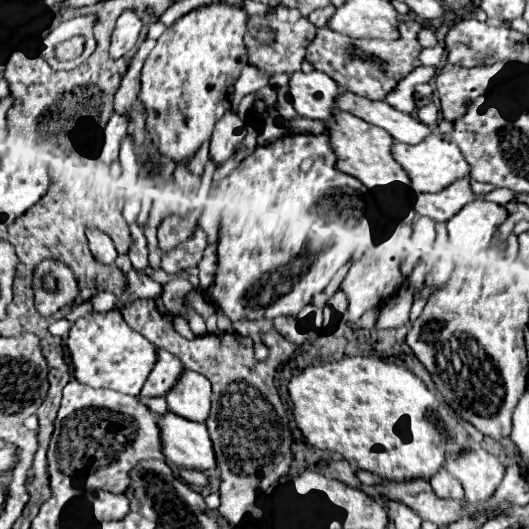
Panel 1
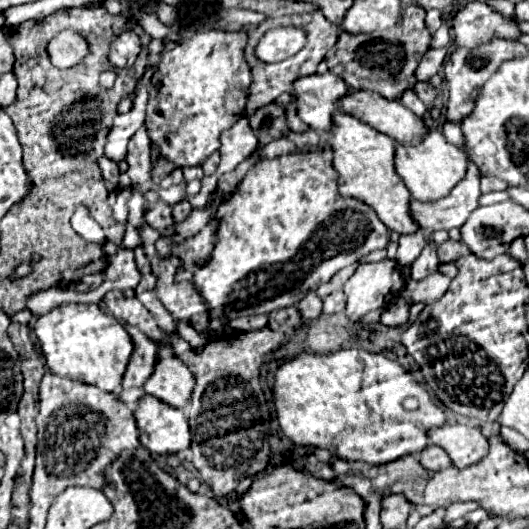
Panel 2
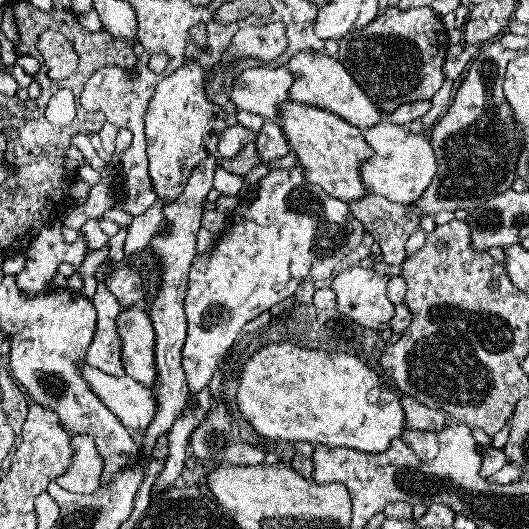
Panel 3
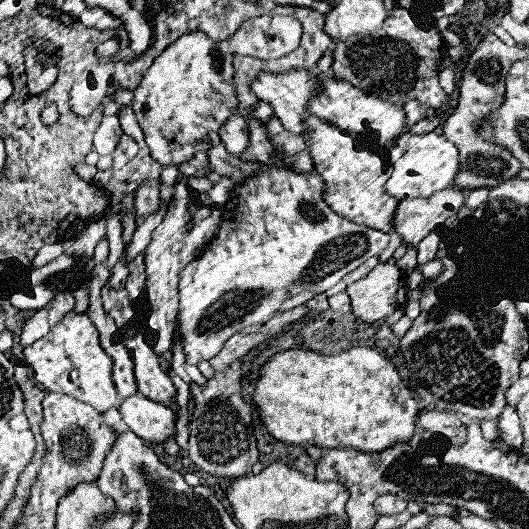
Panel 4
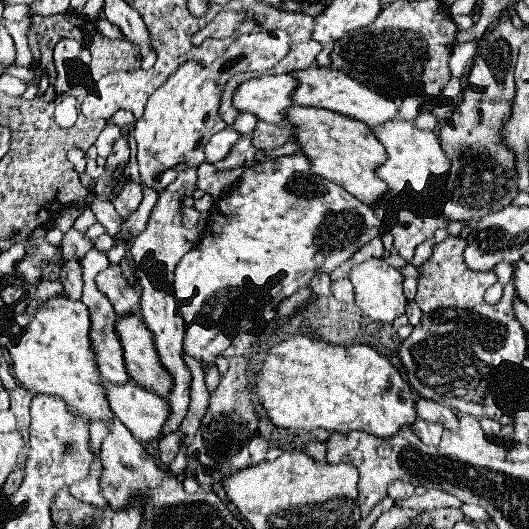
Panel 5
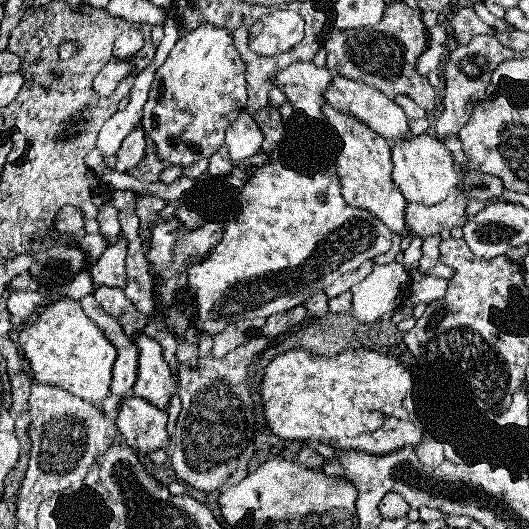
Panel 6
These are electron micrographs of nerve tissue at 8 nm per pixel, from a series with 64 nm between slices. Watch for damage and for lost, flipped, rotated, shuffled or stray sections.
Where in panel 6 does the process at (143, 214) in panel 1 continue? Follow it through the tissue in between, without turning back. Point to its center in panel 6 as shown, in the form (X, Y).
(131, 156)

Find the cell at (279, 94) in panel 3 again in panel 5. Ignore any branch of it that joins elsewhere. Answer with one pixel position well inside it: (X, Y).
(268, 95)

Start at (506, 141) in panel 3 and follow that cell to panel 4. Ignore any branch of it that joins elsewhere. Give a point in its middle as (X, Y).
(486, 165)

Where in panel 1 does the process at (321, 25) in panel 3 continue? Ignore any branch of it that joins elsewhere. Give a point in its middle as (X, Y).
(368, 17)

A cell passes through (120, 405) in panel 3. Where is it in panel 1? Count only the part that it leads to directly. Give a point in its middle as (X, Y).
(188, 445)

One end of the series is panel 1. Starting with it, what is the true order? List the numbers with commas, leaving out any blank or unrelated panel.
1, 2, 6, 4, 5, 3

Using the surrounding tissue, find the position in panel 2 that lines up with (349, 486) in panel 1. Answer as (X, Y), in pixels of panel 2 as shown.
(332, 481)

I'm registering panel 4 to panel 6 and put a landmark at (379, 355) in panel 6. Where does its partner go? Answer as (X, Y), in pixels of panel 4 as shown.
(379, 353)

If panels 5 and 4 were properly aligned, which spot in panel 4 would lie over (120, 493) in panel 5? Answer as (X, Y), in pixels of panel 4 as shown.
(124, 485)

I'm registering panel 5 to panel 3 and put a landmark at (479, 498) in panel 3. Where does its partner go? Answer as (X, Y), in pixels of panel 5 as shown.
(479, 481)

